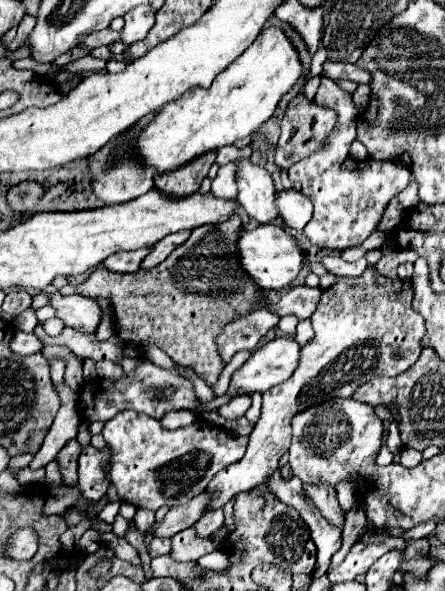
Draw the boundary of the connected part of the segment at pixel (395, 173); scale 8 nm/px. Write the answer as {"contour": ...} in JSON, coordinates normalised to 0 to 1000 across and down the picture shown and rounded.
{"contour":[[[724,132],[706,169],[710,176],[751,183],[760,190],[764,206],[724,257],[710,257],[706,264],[692,264],[688,271],[647,284],[656,311],[674,308],[679,321],[692,325],[692,332],[706,338],[706,365],[688,379],[683,396],[715,420],[773,423],[787,416],[809,416],[845,389],[872,342],[917,315],[921,288],[908,277],[890,277],[885,271],[800,274],[782,267],[787,245],[802,234],[807,186],[791,169],[791,159],[769,152],[751,135]]]}

